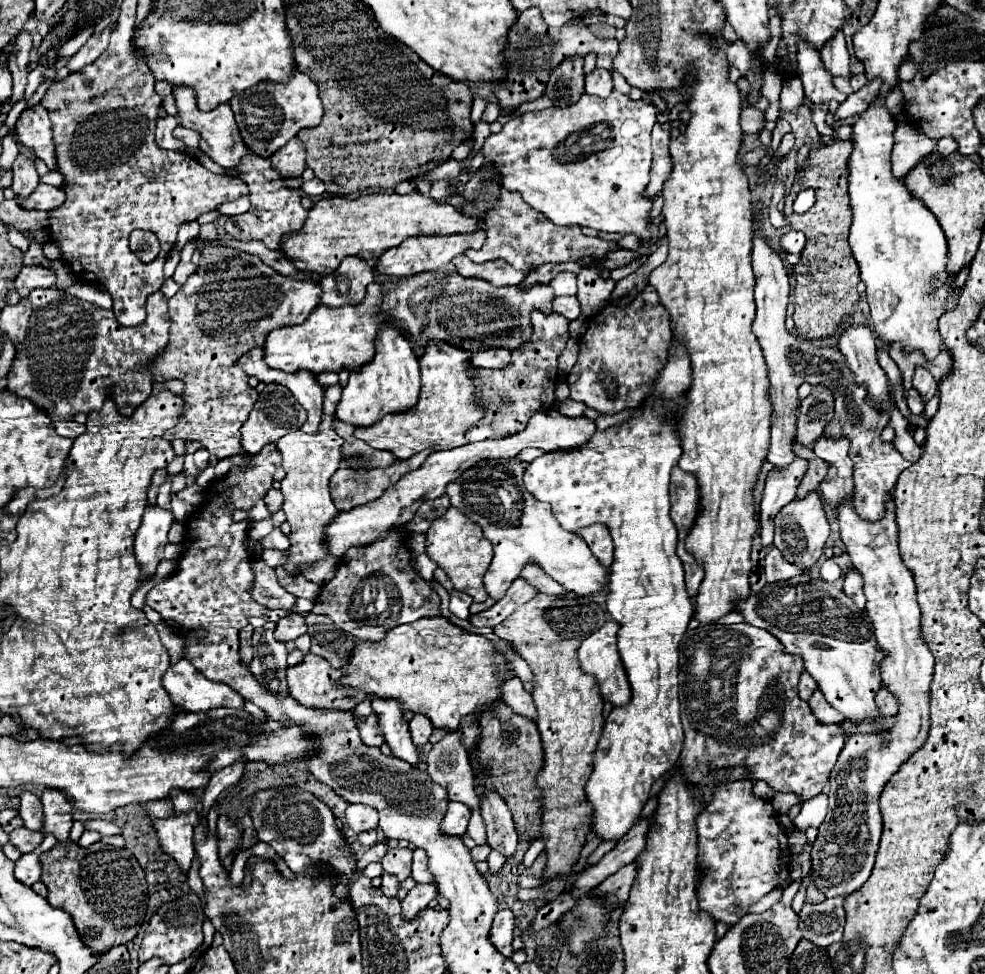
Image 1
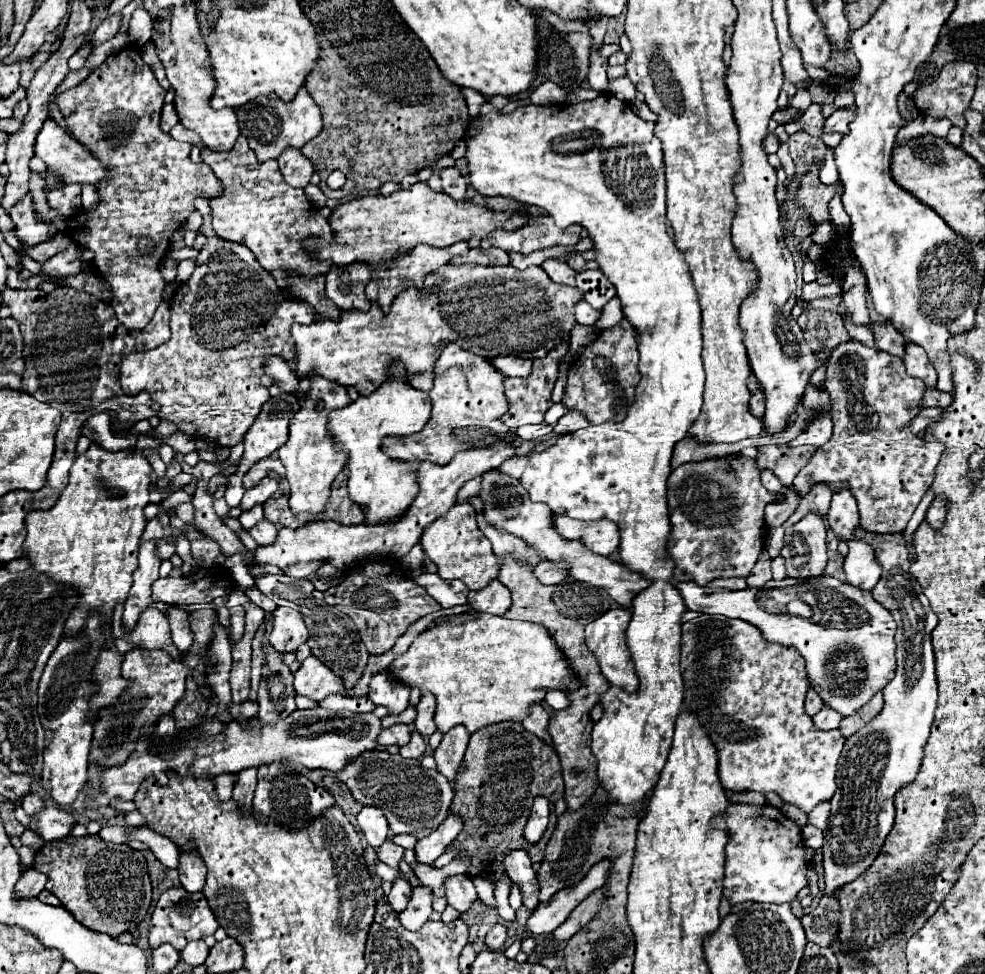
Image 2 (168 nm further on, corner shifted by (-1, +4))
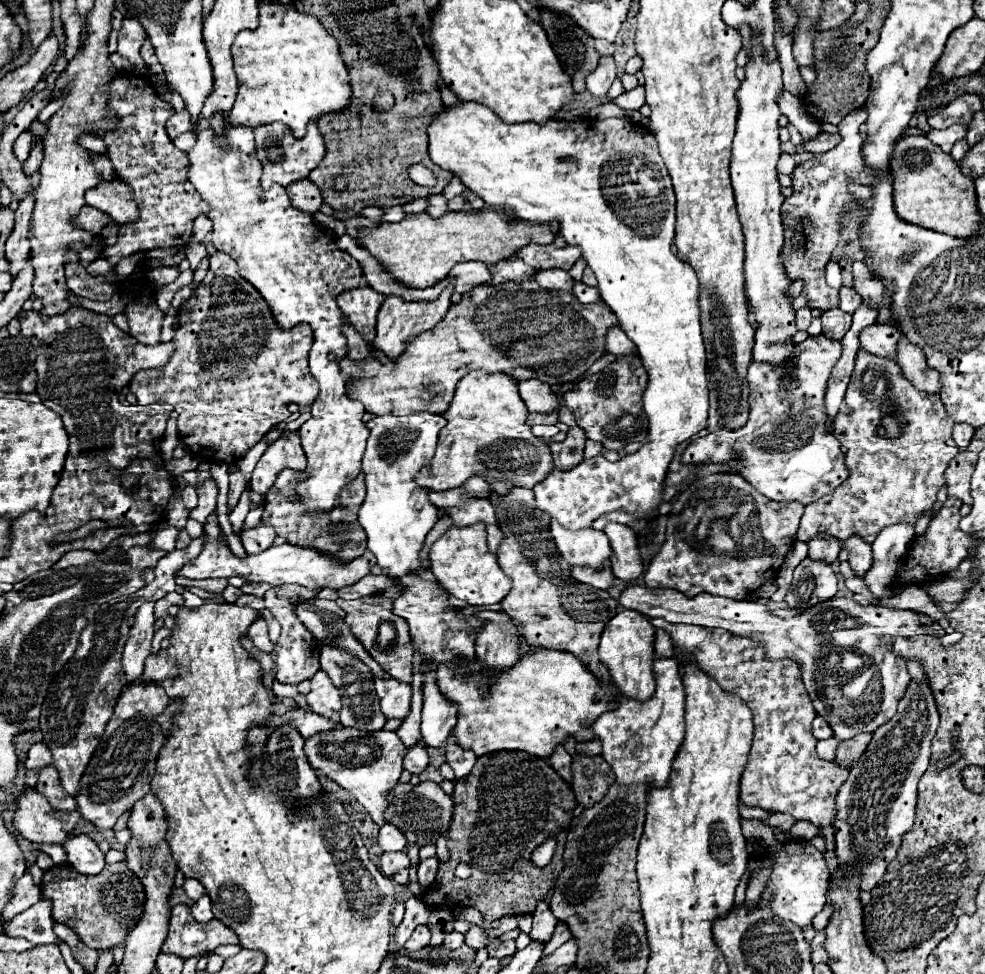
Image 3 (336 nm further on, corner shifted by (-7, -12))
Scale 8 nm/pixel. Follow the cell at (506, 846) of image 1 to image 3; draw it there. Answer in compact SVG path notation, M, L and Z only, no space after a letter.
M538 902L536 912L534 912L534 926L532 926L530 938L536 942L542 942L542 944L548 944L548 940L554 934L556 924L558 924L558 920L554 918L550 906L546 902Z

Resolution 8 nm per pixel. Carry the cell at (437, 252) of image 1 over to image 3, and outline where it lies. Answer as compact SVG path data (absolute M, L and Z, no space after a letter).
M448 286L442 296L434 302L428 302L428 304L420 304L420 302L406 302L406 300L400 300L398 296L388 296L378 312L378 324L376 324L376 340L374 340L374 348L382 350L390 360L396 360L406 344L416 338L420 332L426 332L428 328L434 328L448 312L450 308L450 296L452 296L452 286Z

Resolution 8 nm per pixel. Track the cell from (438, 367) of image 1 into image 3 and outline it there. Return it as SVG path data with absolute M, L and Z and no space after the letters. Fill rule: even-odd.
M468 372L456 388L454 400L444 414L448 424L440 432L436 456L430 466L422 468L416 482L426 490L444 492L458 488L464 480L480 476L488 482L506 482L510 486L534 488L548 472L552 472L552 452L548 442L542 442L532 434L526 424L528 408L518 394L518 384L504 372ZM516 448L516 450L514 450ZM524 448L524 456L516 456Z

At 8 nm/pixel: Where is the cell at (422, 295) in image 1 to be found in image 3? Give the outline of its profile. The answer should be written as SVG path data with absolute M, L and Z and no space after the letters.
M534 280L504 282L498 286L480 284L472 292L464 294L456 306L452 304L446 318L436 324L434 330L414 338L398 360L392 362L382 352L374 352L374 358L366 358L362 362L344 358L340 360L340 368L344 374L354 378L354 382L348 386L348 396L362 402L366 412L374 416L412 414L420 410L444 414L448 410L448 402L452 402L458 380L470 370L482 368L488 372L504 372L514 380L536 378L550 386L578 380L598 358L606 354L604 332L608 332L612 324L616 324L616 316L604 302L580 304L570 292L544 290L534 284Z

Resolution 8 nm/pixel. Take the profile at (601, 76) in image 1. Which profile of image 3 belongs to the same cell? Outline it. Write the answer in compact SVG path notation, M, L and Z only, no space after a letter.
M602 56L596 70L586 78L586 90L594 96L604 96L616 80L616 64L612 56Z

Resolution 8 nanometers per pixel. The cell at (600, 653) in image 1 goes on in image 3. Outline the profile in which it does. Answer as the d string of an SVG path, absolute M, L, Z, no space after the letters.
M620 610L604 628L602 640L598 646L600 660L608 666L614 684L620 688L620 692L626 698L634 700L648 700L656 688L654 672L652 672L652 660L654 660L654 636L656 628L650 624L650 620L636 612L636 610Z

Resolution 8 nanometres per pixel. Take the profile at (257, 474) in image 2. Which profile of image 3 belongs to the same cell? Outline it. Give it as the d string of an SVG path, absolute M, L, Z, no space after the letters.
M230 470L230 494L228 494L228 506L234 508L238 504L240 494L246 488L246 476L240 470Z

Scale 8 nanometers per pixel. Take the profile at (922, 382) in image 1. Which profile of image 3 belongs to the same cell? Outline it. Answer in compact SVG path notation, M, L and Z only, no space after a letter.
M902 336L896 350L898 350L898 364L902 366L904 376L918 390L924 390L924 392L938 392L940 390L940 376L936 370L932 370L926 364L926 356L920 346L914 346L912 342L908 342L906 336Z

